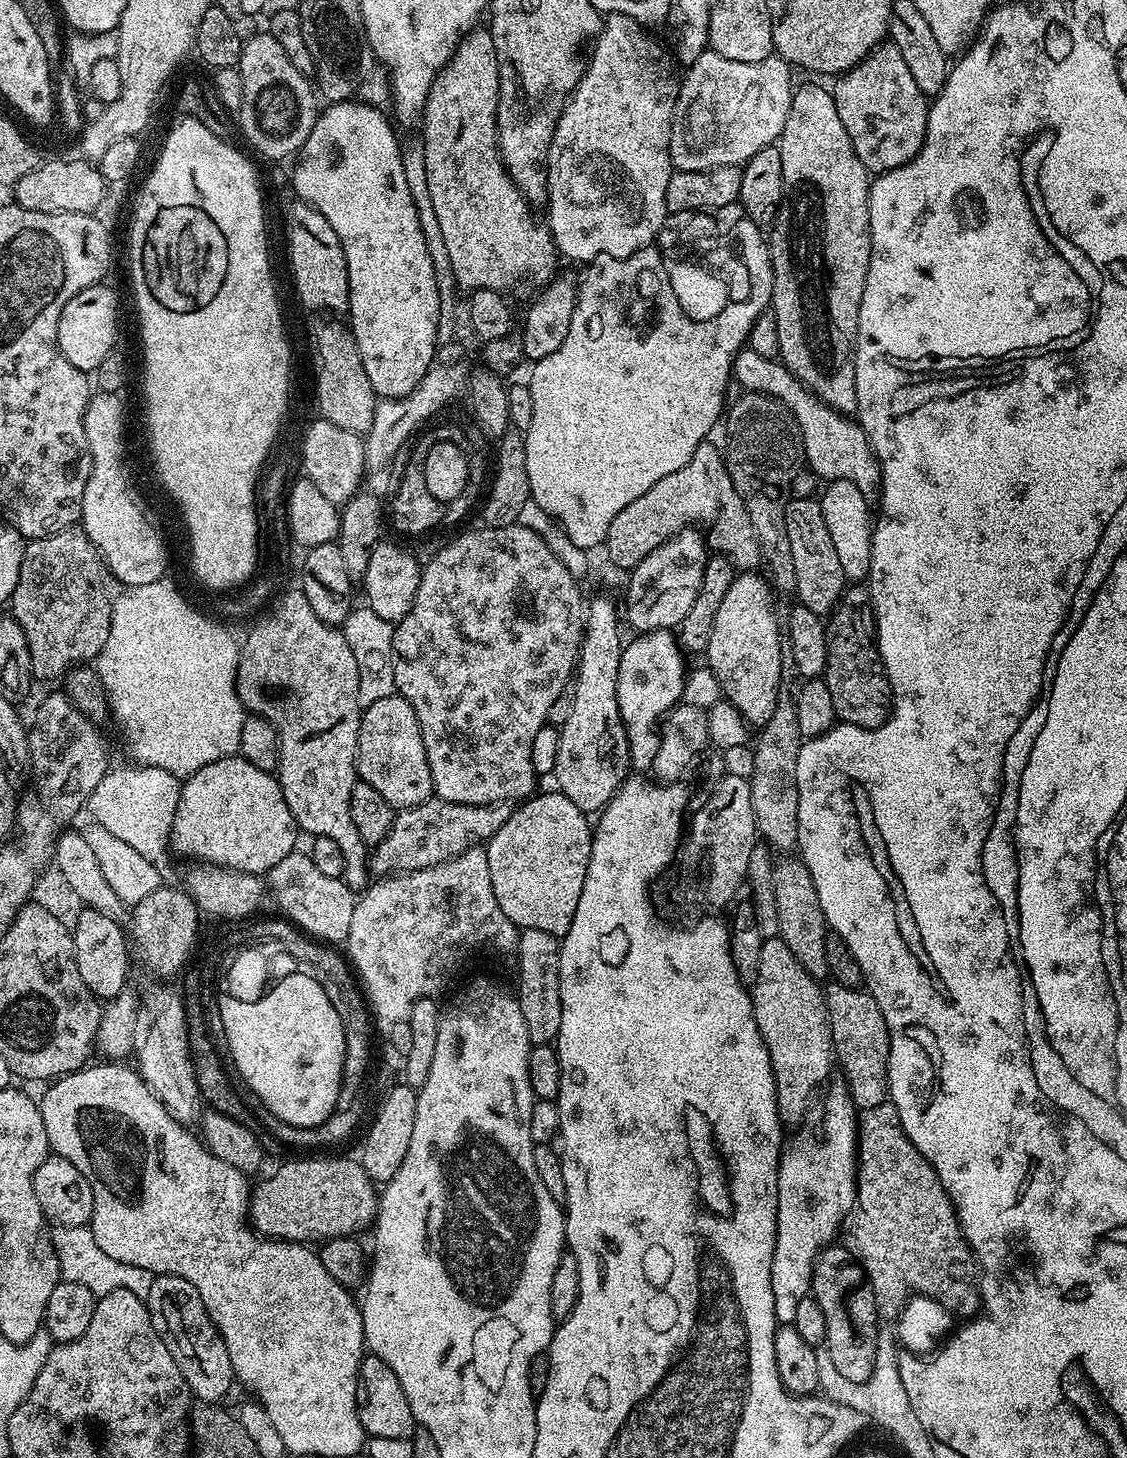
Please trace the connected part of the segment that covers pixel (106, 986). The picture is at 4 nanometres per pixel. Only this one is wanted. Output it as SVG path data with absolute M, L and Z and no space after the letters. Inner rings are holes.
M84 906L76 916L76 928L71 929L74 942L74 954L78 974L82 974L82 982L86 982L89 990L96 995L97 1000L107 1002L125 991L128 980L128 952L130 956L130 942L119 927L117 921L98 910Z

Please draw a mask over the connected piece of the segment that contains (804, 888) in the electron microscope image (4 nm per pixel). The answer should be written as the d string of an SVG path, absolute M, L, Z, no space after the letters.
M799 858L784 860L775 865L773 870L774 897L777 903L779 939L790 946L790 954L802 962L804 969L815 980L824 982L829 979L826 966L826 934L828 923L824 921L822 906L818 902L818 890L814 890L814 878L810 878L810 870L806 870L804 861Z

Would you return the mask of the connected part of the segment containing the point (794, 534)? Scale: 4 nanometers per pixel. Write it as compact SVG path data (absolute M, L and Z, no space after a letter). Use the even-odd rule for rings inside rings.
M789 499L786 506L786 531L790 538L790 551L793 554L794 573L797 578L795 599L806 610L818 614L821 618L827 617L844 595L846 579L837 551L834 550L834 541L826 528L819 499Z

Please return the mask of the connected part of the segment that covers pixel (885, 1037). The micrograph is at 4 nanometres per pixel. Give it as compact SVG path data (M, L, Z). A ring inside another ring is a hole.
M832 982L824 988L824 1001L828 1011L828 1021L832 1031L832 1046L834 1060L844 1071L843 1083L848 1085L848 1093L857 1109L873 1108L885 1103L889 1099L888 1094L888 1059L890 1058L890 1034L886 1022L882 1018L882 1010L878 1010L878 1002L866 990L858 988L842 988Z

